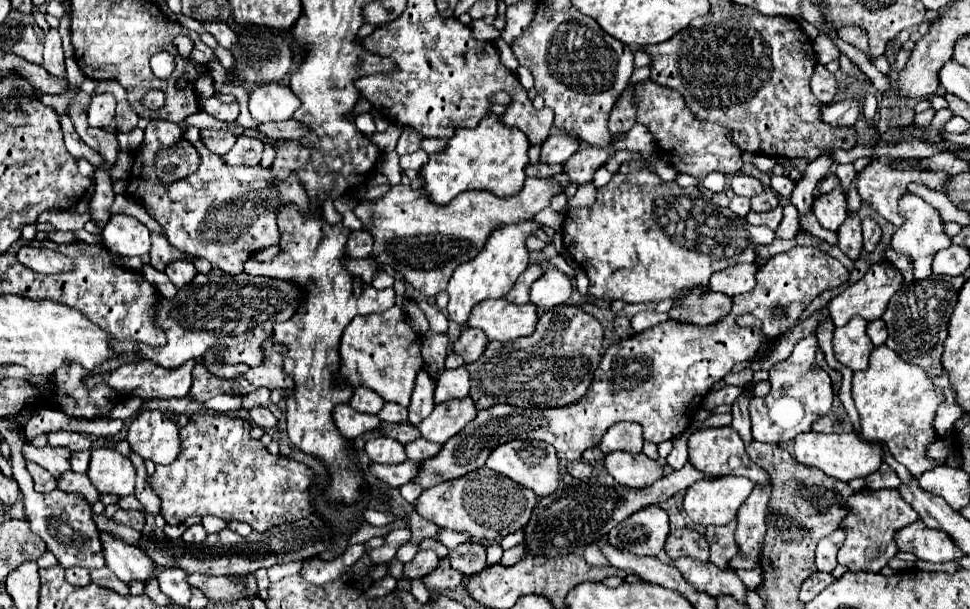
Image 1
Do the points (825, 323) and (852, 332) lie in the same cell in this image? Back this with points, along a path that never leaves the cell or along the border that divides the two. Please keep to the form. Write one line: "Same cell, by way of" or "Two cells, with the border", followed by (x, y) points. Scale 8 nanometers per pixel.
Two cells, with the border (837, 327), (834, 330), (832, 338), (834, 354), (836, 356), (836, 360), (838, 360), (840, 364), (843, 364), (846, 367)

